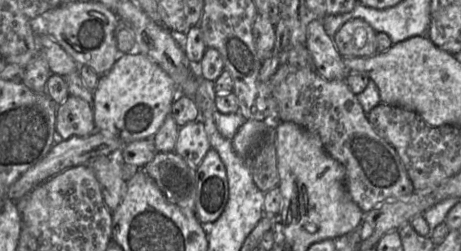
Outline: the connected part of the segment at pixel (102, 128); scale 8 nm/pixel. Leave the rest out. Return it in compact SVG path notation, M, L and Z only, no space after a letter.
M138 51L122 54L112 68L100 76L93 91L95 131L109 134L124 144L152 139L171 113L178 95L173 80L148 56Z

